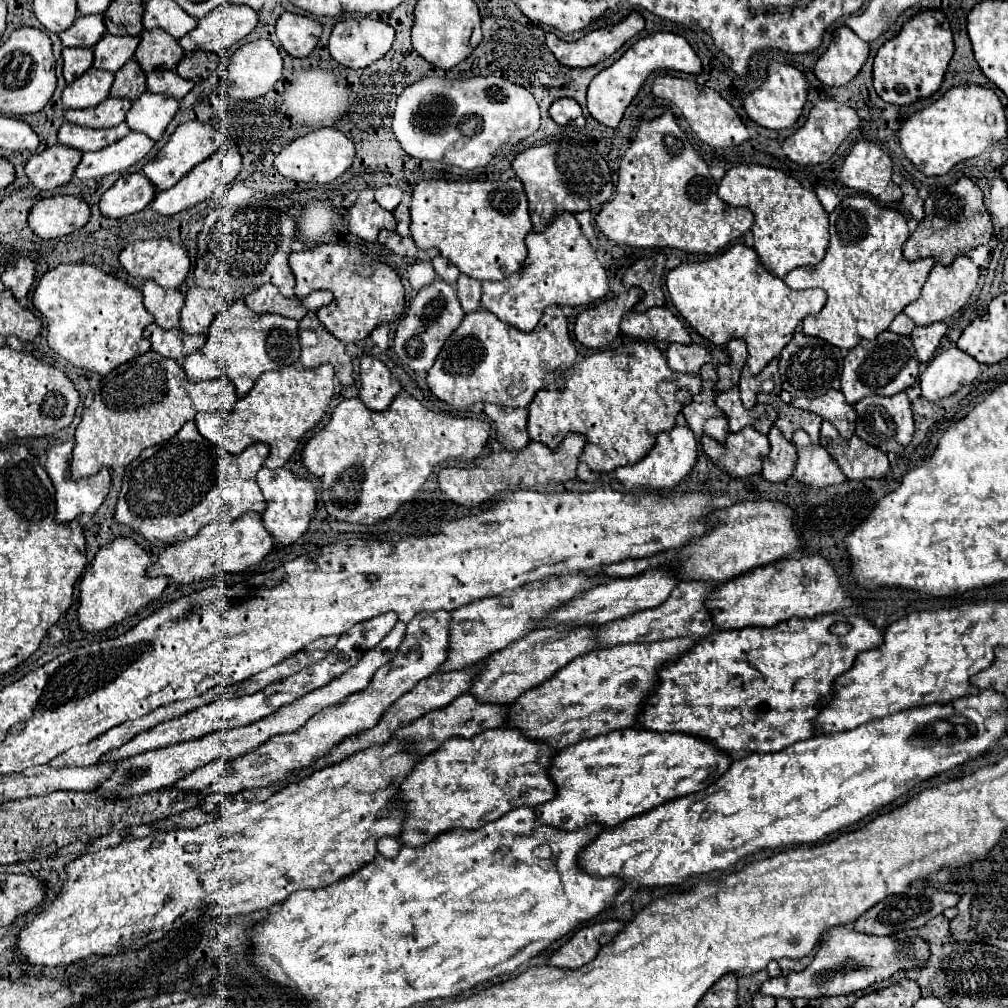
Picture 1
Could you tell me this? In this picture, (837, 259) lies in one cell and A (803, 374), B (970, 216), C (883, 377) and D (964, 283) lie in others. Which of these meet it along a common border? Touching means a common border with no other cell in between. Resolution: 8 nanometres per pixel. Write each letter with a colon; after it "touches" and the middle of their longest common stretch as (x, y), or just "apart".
A: touches (824, 340)
B: touches (914, 259)
C: touches (867, 339)
D: touches (921, 288)

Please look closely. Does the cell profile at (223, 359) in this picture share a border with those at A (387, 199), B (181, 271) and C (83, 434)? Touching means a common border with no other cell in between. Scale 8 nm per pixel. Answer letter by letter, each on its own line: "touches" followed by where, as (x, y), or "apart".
A: apart
B: apart
C: touches (209, 379)

